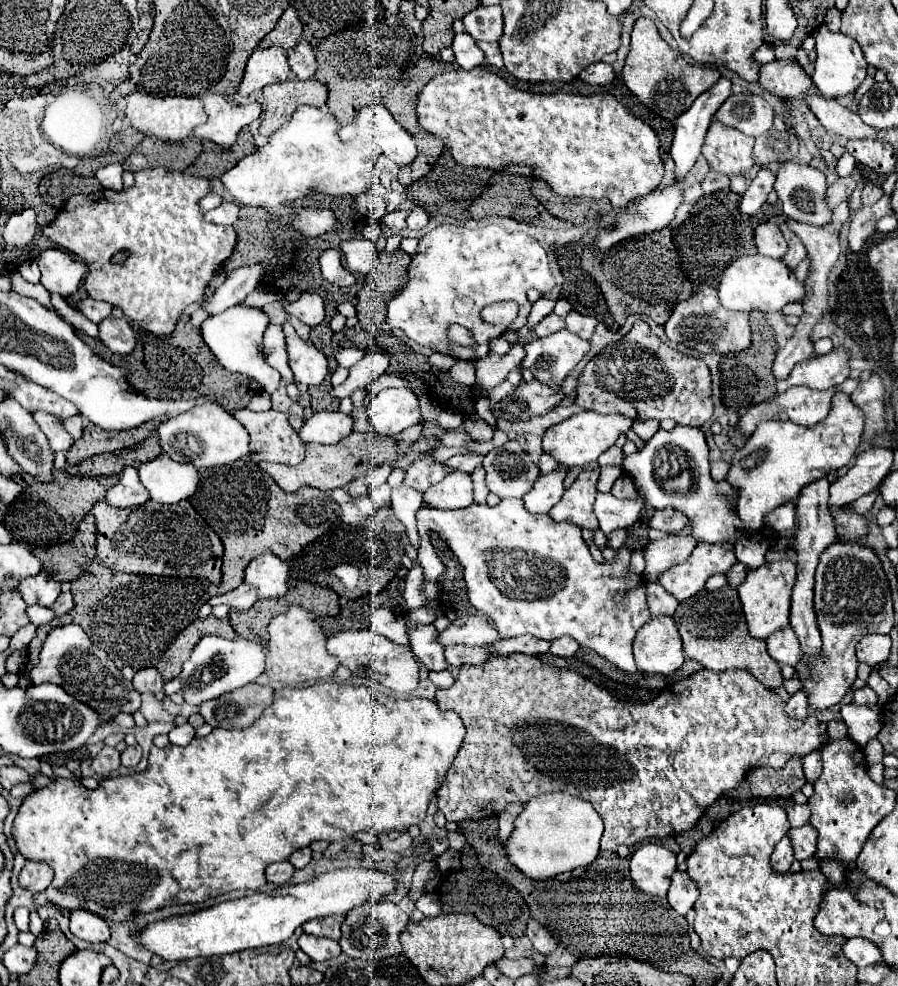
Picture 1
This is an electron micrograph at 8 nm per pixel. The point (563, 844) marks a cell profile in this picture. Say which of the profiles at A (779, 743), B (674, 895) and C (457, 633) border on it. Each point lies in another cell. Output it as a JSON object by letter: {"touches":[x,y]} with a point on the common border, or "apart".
{"A":{"touches":[579,798]},"B":"apart","C":"apart"}

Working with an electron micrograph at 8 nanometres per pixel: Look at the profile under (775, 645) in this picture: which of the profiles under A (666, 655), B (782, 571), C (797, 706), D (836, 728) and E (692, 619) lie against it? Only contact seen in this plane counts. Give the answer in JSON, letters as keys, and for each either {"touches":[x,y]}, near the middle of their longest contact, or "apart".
{"A":"apart","B":{"touches":[776,630]},"C":"apart","D":"apart","E":{"touches":[769,654]}}

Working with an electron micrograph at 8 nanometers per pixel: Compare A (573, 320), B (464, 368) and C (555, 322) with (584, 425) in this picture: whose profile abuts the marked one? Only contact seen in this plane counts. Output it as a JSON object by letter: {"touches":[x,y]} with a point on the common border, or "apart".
{"A":"apart","B":"apart","C":"apart"}

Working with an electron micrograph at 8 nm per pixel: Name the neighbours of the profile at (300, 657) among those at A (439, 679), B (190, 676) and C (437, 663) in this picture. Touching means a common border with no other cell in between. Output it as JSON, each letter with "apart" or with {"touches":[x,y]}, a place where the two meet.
{"A":"apart","B":{"touches":[265,659]},"C":"apart"}

